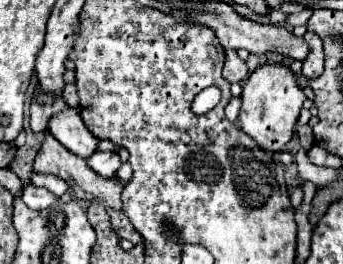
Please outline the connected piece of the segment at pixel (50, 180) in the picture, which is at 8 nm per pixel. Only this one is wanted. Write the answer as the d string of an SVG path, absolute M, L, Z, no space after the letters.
M32 172L30 178L32 178L32 184L34 184L34 186L44 186L44 188L48 188L56 198L60 198L60 196L68 190L68 184L66 184L62 178L58 178L58 176Z

